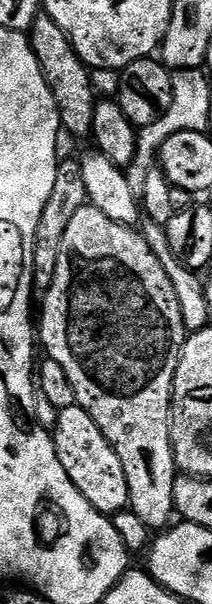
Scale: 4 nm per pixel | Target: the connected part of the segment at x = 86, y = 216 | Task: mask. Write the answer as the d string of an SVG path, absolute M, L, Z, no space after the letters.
M85 207L77 210L77 214L65 230L65 238L61 241L61 254L57 254L57 270L53 274L53 282L49 290L42 297L43 313L37 316L37 336L41 341L46 355L53 362L58 362L65 370L69 382L73 385L75 403L84 408L97 422L101 434L109 438L109 446L117 450L117 458L121 458L121 467L125 469L125 478L129 482L129 508L145 522L145 526L152 530L163 530L172 523L175 507L173 506L173 482L177 475L175 467L175 455L171 445L171 391L179 365L179 355L183 349L183 343L187 340L189 331L183 324L182 308L178 304L177 292L169 280L169 275L157 260L157 255L150 249L149 242L135 228L126 228L123 224L113 222L113 218L105 218L101 210L93 207Z

